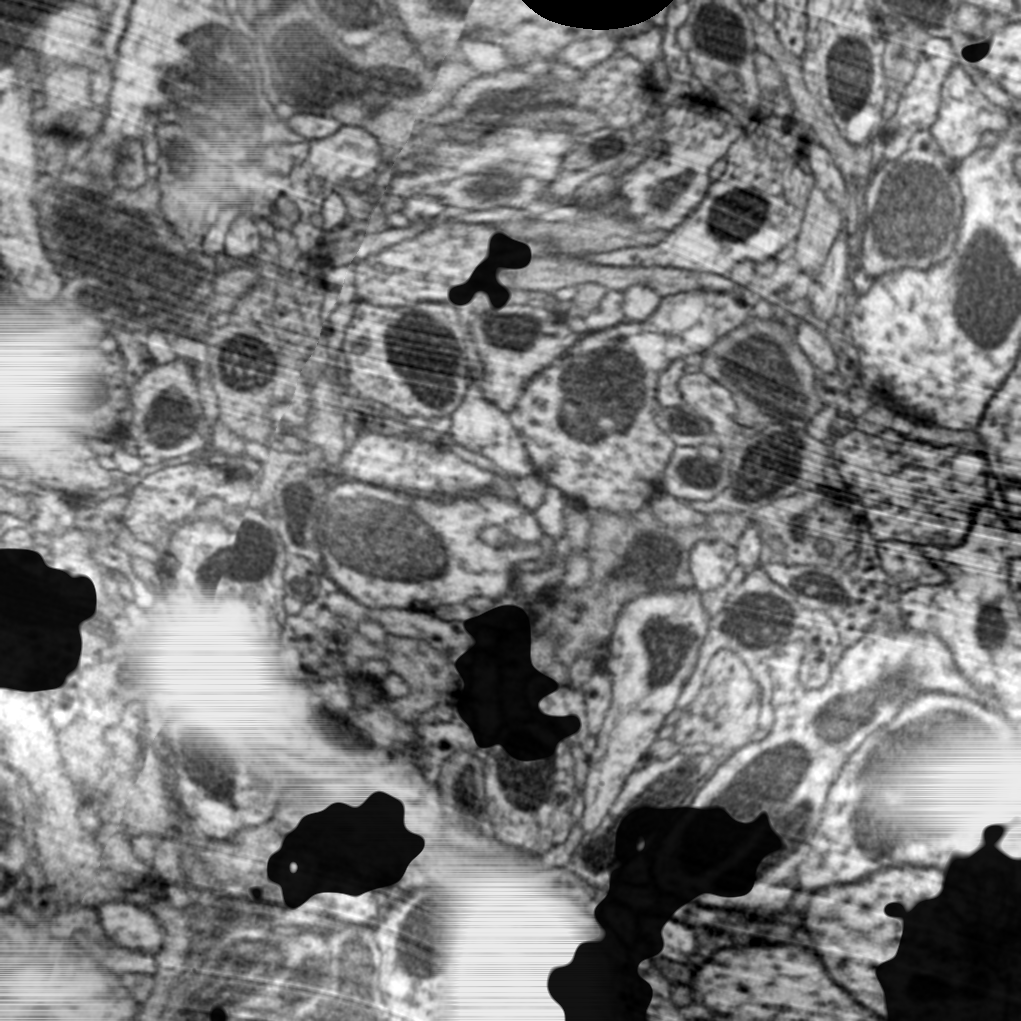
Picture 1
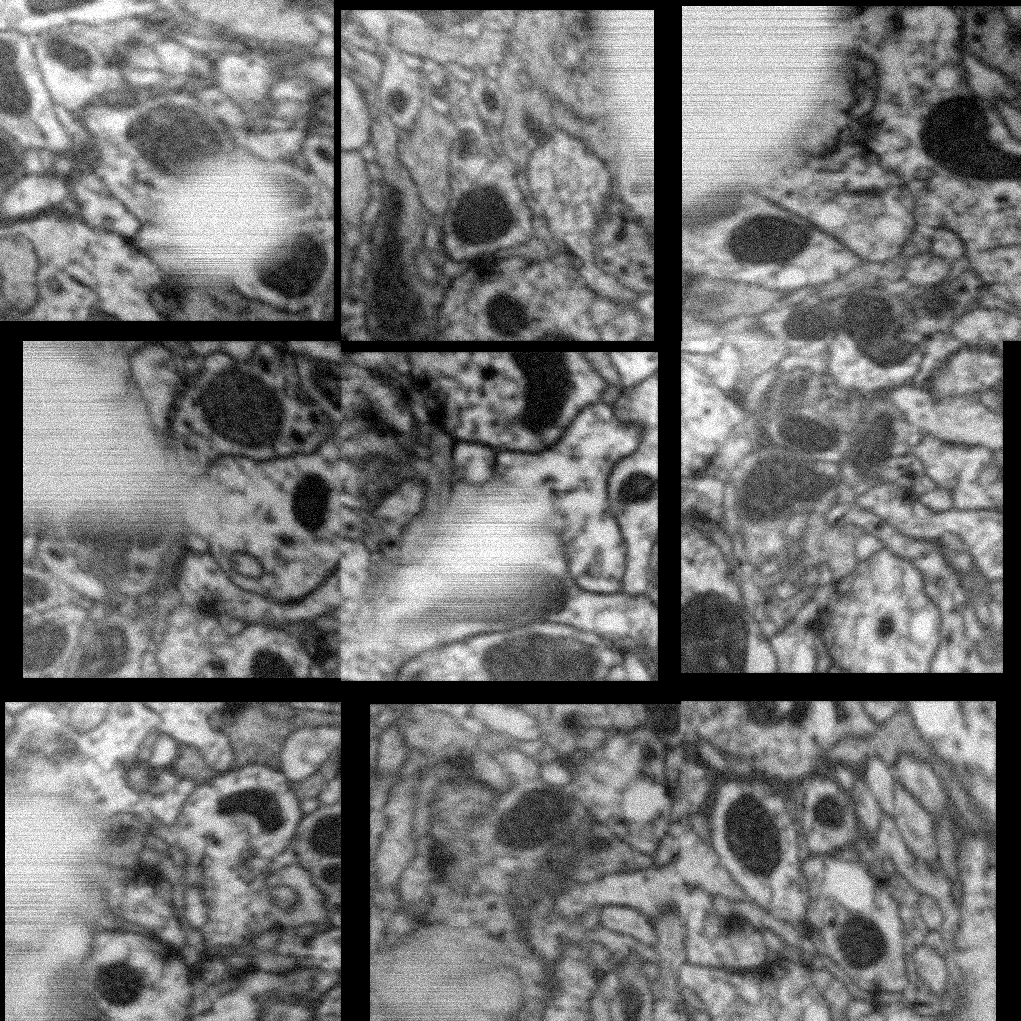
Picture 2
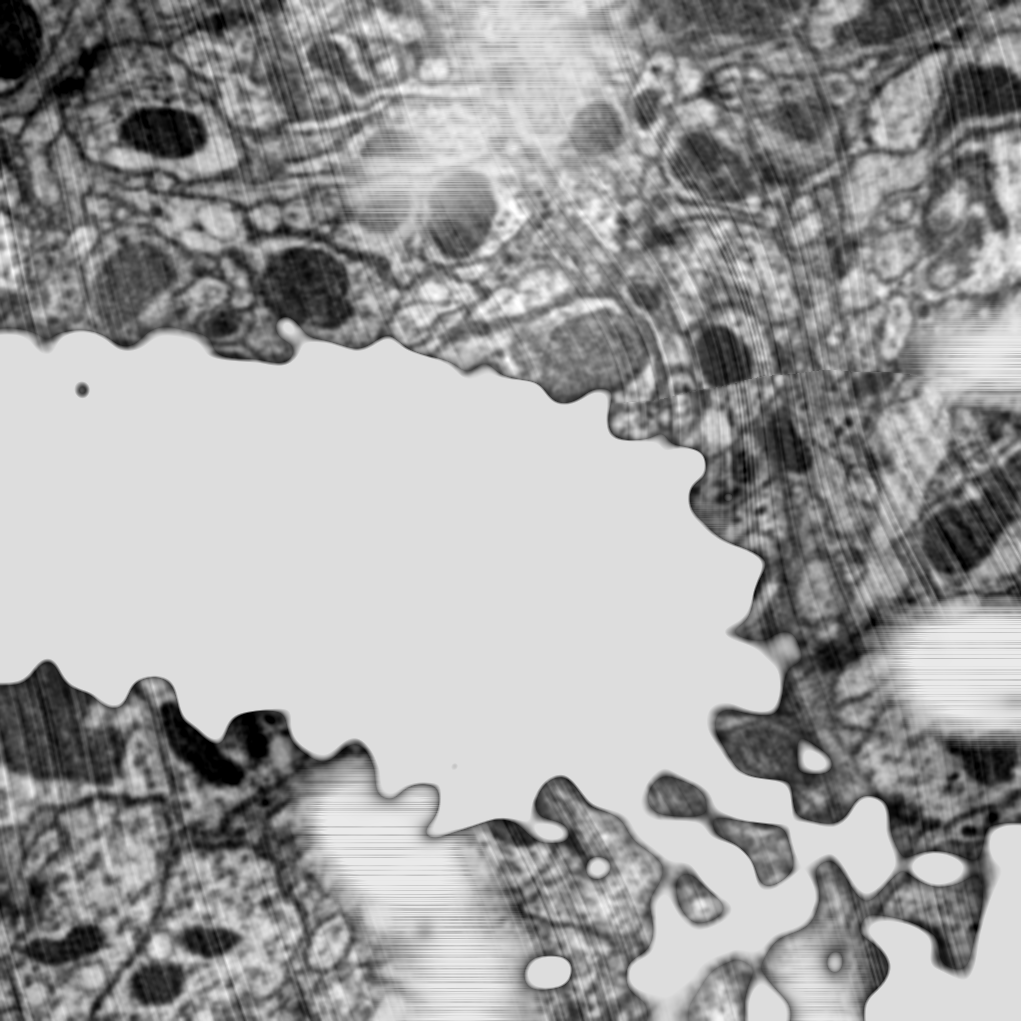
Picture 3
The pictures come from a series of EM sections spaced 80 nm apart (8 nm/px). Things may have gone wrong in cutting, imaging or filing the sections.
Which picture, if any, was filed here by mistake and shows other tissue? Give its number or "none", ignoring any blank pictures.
none

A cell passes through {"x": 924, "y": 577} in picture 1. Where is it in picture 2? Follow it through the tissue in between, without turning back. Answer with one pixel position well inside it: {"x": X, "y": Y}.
{"x": 475, "y": 463}

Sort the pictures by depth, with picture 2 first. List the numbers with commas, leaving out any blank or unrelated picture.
2, 3, 1

